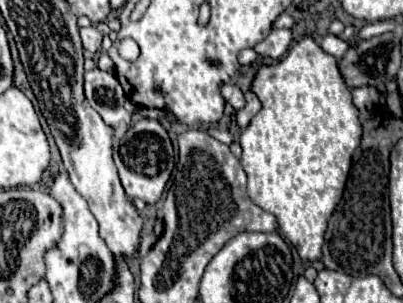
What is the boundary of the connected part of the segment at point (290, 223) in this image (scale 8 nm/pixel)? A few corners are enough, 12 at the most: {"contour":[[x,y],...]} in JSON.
{"contour":[[303,37],[251,87],[247,195],[321,259],[361,141],[337,61]]}

